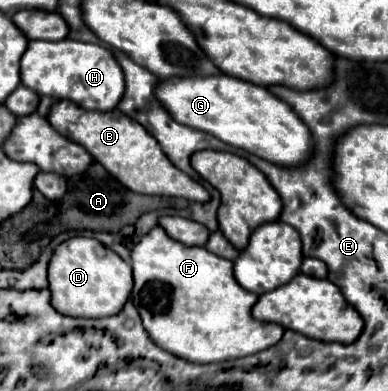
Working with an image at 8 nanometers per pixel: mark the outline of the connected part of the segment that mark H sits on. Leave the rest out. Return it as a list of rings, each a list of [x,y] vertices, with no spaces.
[[[32,40],[20,60],[20,80],[38,96],[70,100],[86,110],[114,110],[124,94],[124,74],[112,52],[78,40]]]

